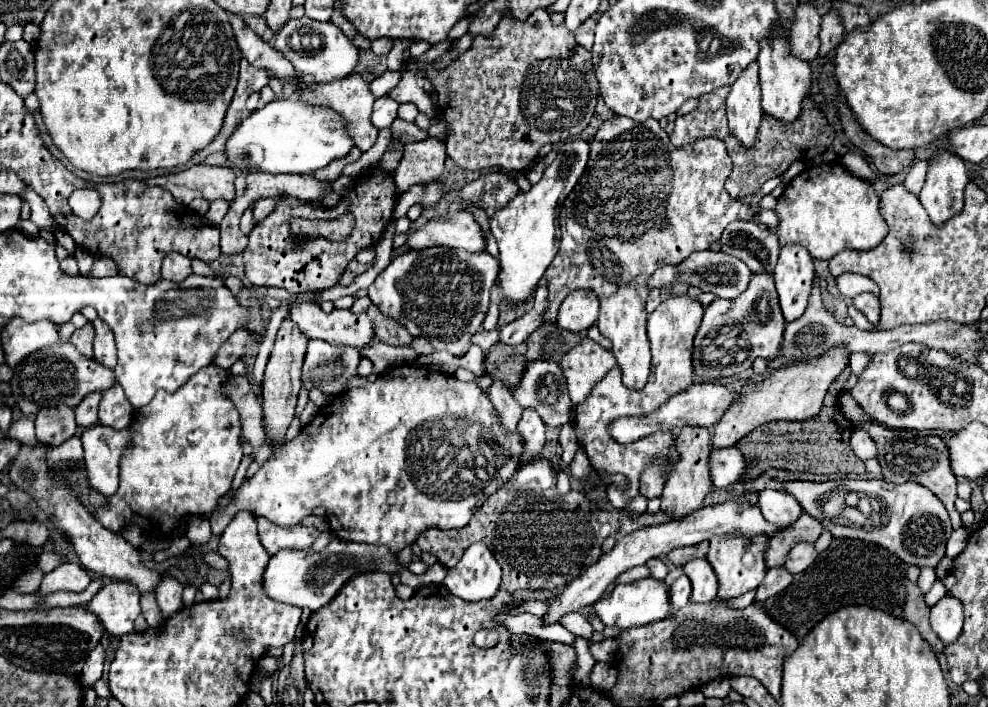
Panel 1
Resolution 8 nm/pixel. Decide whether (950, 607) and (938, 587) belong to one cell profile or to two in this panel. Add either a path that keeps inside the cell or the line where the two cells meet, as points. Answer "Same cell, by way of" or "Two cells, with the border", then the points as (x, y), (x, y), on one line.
Two cells, with the border (930, 607), (934, 606), (949, 592)

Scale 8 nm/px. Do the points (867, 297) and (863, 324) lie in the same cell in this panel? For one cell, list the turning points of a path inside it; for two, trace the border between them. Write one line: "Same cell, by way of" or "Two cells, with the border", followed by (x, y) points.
Two cells, with the border (852, 303), (859, 312), (865, 315), (869, 322), (876, 325)

